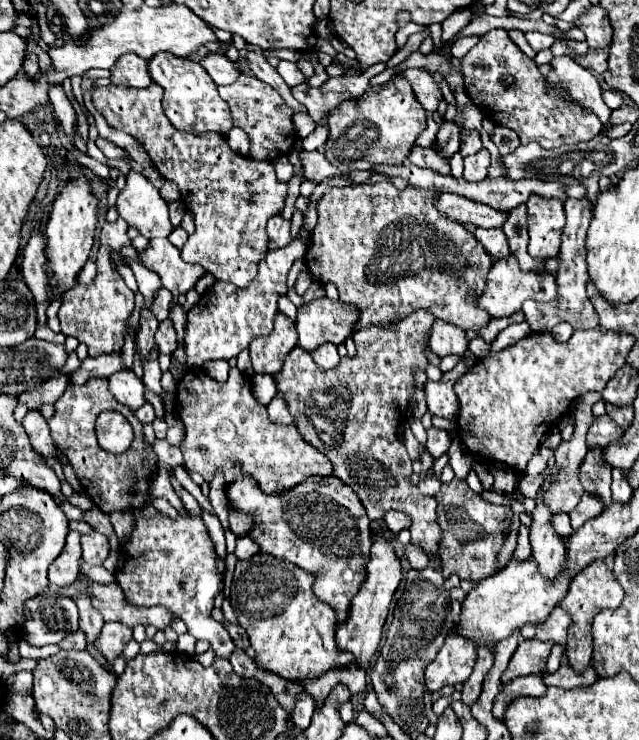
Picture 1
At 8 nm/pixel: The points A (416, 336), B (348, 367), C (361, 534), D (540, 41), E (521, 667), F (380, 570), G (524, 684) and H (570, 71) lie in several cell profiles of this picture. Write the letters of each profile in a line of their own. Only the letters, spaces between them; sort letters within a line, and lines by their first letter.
A B
C
D
E
F
G
H

